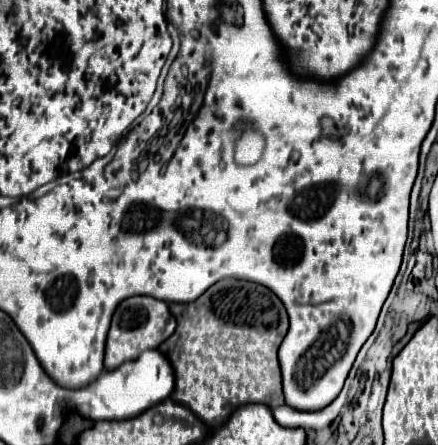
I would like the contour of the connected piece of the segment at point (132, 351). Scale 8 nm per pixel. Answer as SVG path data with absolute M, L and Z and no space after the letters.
M129 297L121 301L113 313L111 329L107 335L105 359L103 359L105 369L111 371L125 361L133 361L135 357L139 357L139 353L147 349L157 349L173 331L175 331L175 319L169 313L165 301L153 297Z

